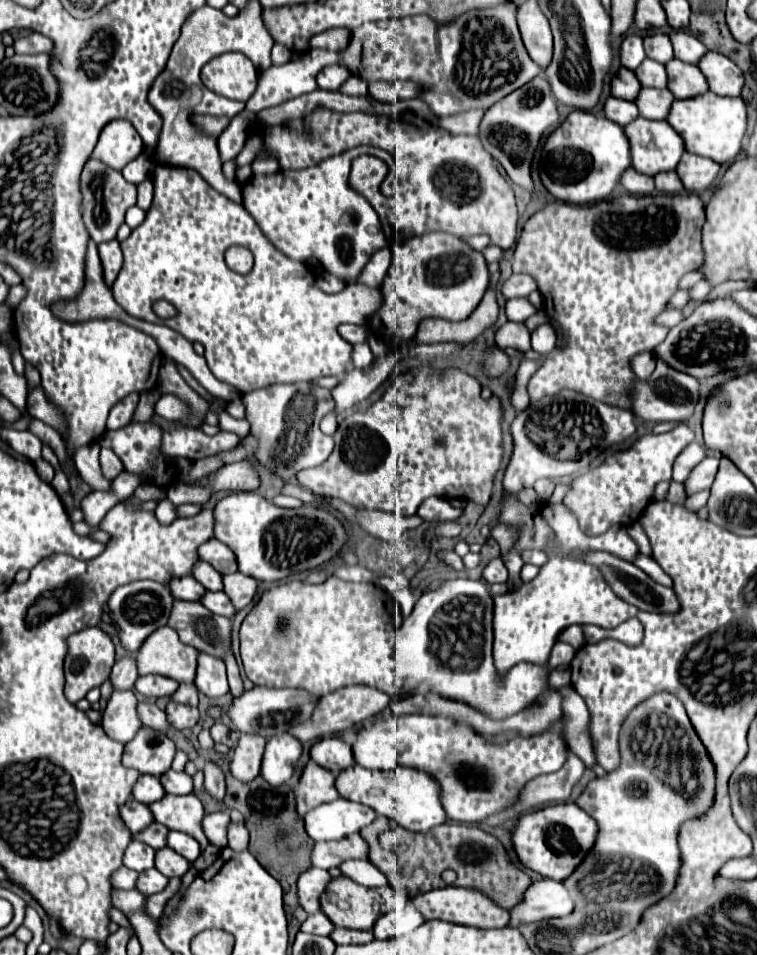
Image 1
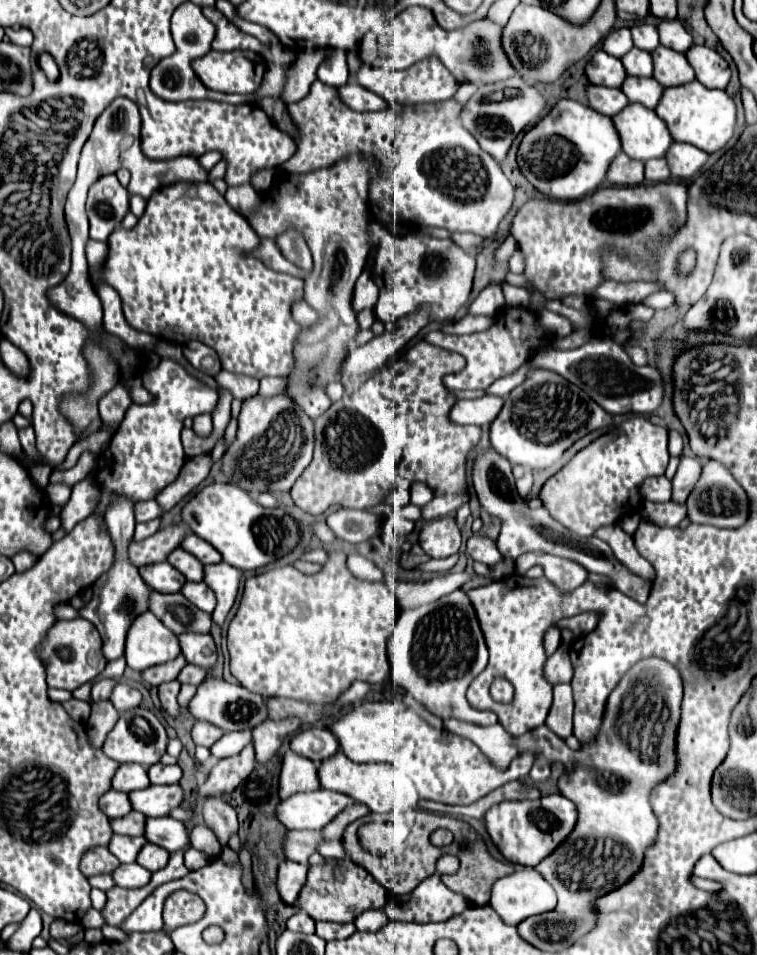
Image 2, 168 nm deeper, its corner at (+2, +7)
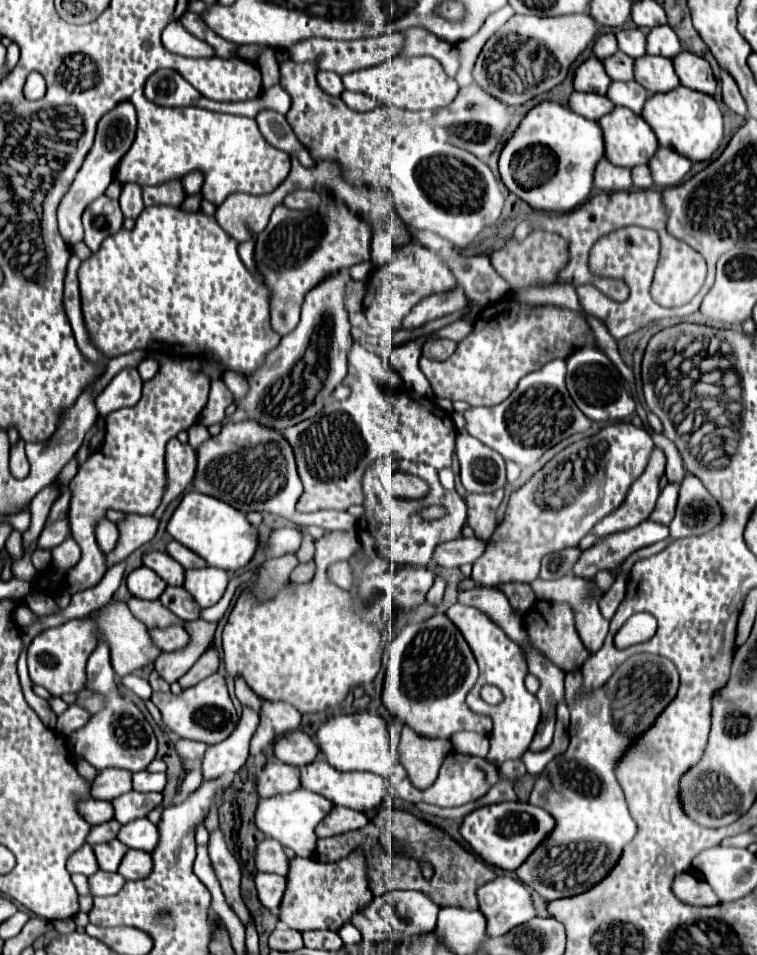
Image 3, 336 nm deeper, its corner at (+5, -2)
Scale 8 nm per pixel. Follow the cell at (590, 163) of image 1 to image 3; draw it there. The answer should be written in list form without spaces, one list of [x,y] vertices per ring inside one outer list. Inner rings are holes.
[[[542,101],[532,107],[512,137],[506,141],[498,171],[502,183],[532,209],[544,213],[568,213],[582,205],[594,179],[594,167],[604,157],[602,129],[596,121],[584,119],[554,101]]]

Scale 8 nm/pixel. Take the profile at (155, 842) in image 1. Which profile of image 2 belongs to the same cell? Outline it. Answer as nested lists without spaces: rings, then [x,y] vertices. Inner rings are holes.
[[[131,812],[125,818],[111,820],[111,828],[115,834],[145,836],[145,820],[147,820],[147,816],[141,816],[141,812]]]

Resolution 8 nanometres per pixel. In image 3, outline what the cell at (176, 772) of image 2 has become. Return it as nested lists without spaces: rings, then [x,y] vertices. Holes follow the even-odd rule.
[[[138,771],[132,773],[132,789],[134,791],[162,791],[166,785],[166,773],[150,773],[150,771]]]

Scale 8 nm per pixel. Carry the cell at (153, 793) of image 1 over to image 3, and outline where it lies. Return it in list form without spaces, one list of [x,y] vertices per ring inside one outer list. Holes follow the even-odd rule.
[[[102,769],[92,781],[90,797],[112,801],[114,797],[132,791],[130,773],[124,769]]]

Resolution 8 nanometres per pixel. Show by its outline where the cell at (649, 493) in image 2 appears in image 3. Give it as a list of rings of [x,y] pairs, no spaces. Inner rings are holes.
[[[654,447],[654,453],[650,453],[648,467],[642,473],[642,477],[632,485],[626,503],[614,513],[610,513],[606,519],[602,519],[598,525],[594,525],[590,533],[602,537],[602,535],[630,529],[646,521],[646,517],[652,513],[656,499],[660,495],[660,487],[658,487],[662,477],[660,467],[666,467],[666,455],[660,447]]]

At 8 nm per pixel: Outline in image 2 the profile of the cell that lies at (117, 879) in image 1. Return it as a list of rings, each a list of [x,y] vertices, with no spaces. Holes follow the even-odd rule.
[[[97,846],[89,850],[81,860],[81,872],[85,876],[97,876],[97,874],[111,874],[113,868],[119,868],[119,860],[109,852],[105,846]]]

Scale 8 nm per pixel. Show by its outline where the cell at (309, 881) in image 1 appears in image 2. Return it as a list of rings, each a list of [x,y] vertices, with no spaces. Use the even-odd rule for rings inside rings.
[[[285,860],[285,862],[279,866],[277,888],[279,888],[281,900],[283,900],[285,904],[297,906],[297,894],[299,894],[301,888],[305,886],[307,870],[309,870],[309,864],[297,864],[297,862],[291,862],[291,860]]]

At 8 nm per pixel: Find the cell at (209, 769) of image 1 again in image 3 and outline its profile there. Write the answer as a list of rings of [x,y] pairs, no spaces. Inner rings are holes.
[[[216,829],[210,835],[208,851],[210,851],[210,861],[214,865],[214,873],[218,873],[218,883],[222,885],[222,893],[226,897],[226,903],[234,909],[234,913],[238,913],[242,925],[252,923],[250,911],[246,909],[246,905],[240,897],[240,867],[238,867],[238,861],[228,851],[224,835],[222,835],[220,829]]]

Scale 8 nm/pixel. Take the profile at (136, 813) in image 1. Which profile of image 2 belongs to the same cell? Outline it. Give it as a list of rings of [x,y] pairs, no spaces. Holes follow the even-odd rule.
[[[109,790],[107,794],[103,794],[99,800],[99,806],[109,818],[127,816],[133,810],[133,806],[129,804],[129,796],[125,792],[117,792],[117,790]]]

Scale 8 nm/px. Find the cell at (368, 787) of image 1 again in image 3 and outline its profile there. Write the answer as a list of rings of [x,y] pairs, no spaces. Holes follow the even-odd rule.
[[[318,759],[318,761],[312,761],[310,765],[300,767],[300,785],[304,789],[310,789],[312,793],[324,795],[334,805],[342,805],[342,807],[356,809],[356,811],[362,811],[362,813],[370,813],[370,809],[376,809],[378,805],[382,805],[386,789],[390,791],[392,797],[398,797],[396,789],[386,785],[386,781],[380,775],[374,775],[369,771],[336,771],[324,759]]]

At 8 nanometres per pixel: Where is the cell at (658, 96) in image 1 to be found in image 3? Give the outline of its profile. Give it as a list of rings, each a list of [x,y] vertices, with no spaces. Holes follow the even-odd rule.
[[[628,81],[628,83],[610,83],[610,89],[606,93],[610,97],[610,101],[614,101],[614,105],[622,105],[632,109],[634,113],[642,113],[642,107],[648,99],[646,89],[642,89],[642,85],[638,85],[636,81]]]

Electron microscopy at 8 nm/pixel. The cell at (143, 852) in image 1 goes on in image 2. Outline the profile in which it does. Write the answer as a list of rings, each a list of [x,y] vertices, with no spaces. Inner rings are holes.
[[[115,834],[113,840],[109,842],[109,850],[123,862],[123,864],[129,864],[129,862],[135,862],[137,860],[137,854],[141,852],[141,848],[147,844],[145,838],[131,838],[131,836],[119,836]]]

